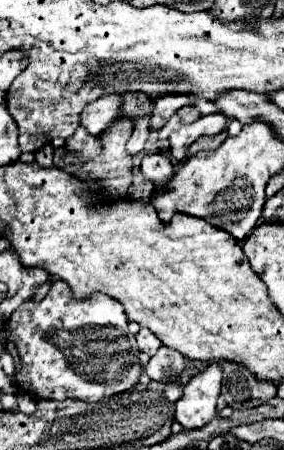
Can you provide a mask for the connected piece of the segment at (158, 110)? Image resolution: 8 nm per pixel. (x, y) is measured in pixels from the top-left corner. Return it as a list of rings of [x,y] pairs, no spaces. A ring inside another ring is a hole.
[[[165,94],[153,100],[153,116],[151,116],[151,128],[161,128],[173,114],[177,108],[193,104],[197,100],[197,96],[193,94]]]

